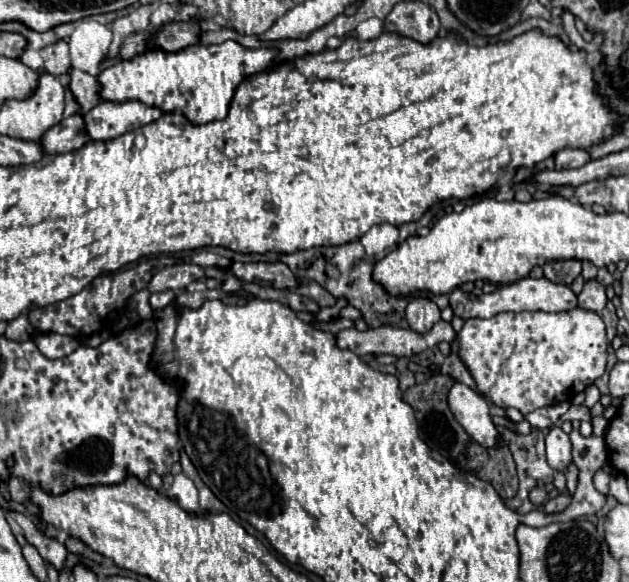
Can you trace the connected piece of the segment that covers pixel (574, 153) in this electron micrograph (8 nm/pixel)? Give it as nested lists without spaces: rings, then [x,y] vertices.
[[[562,149],[556,153],[556,169],[576,169],[590,161],[586,149]]]

